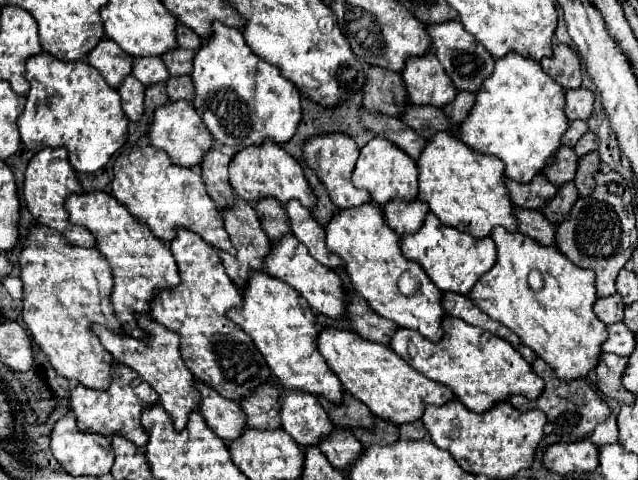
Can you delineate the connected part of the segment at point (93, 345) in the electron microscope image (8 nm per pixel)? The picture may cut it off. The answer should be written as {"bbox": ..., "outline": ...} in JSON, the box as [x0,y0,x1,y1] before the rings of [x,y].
{"bbox":[19,226,125,390],"outline":[[[35,226],[31,228],[31,234],[23,242],[19,264],[21,264],[21,280],[23,280],[23,292],[25,292],[23,320],[31,330],[31,336],[37,342],[37,346],[49,356],[49,362],[53,364],[55,372],[67,380],[75,380],[83,384],[85,388],[107,390],[111,386],[111,366],[115,364],[115,358],[99,342],[97,334],[93,332],[93,324],[103,324],[111,332],[125,334],[123,324],[119,322],[111,306],[113,274],[111,274],[109,262],[103,258],[103,254],[97,248],[75,246],[59,232],[47,226]]]}

